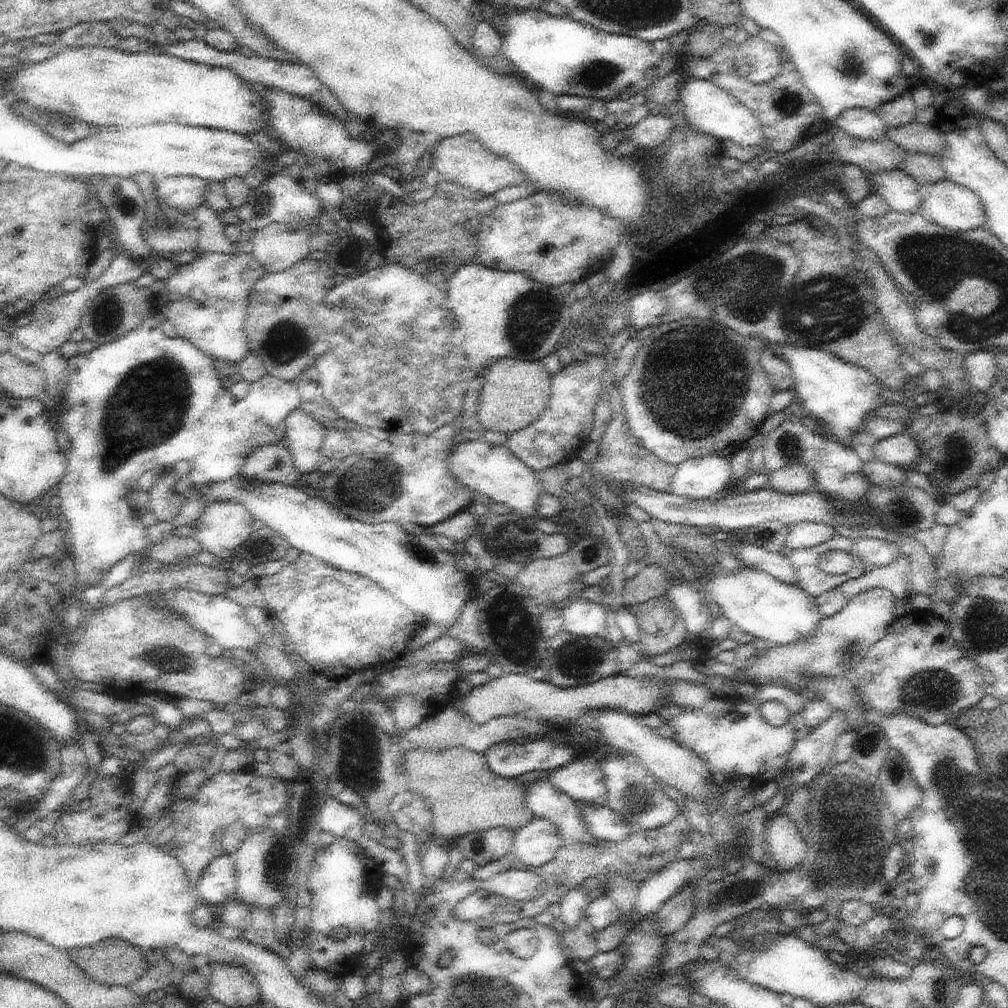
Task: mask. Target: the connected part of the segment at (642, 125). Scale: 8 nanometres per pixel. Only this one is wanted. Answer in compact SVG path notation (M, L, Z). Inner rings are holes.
M652 112L634 128L629 140L638 149L652 150L669 139L674 123L668 115L654 115Z

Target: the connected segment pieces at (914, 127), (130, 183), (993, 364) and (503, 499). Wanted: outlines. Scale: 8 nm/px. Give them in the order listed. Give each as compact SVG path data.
M914 118L904 126L889 126L885 136L907 153L928 153L938 158L943 155L944 139L935 124L916 122Z
M110 175L104 179L98 193L98 200L102 203L102 210L108 212L109 218L114 222L115 228L117 229L117 234L119 235L117 245L123 246L124 251L130 253L135 259L140 260L150 257L155 262L148 273L153 274L157 279L166 280L177 271L179 266L183 265L171 259L161 259L143 239L141 225L145 217L144 205L146 201L144 201L144 195L136 178Z
M974 351L965 355L965 367L974 389L986 394L1001 372L992 351Z
M486 440L460 442L454 446L447 456L450 474L475 492L486 495L495 501L495 504L506 504L516 513L527 519L538 519L536 512L538 498L544 491L539 474L520 460L508 445L492 445Z

